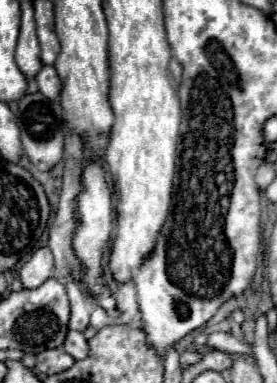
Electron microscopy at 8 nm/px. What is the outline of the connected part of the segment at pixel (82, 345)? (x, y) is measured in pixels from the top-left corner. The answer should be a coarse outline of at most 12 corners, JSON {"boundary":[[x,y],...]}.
{"boundary":[[68,332],[64,348],[72,358],[84,360],[90,350],[82,332]]}

